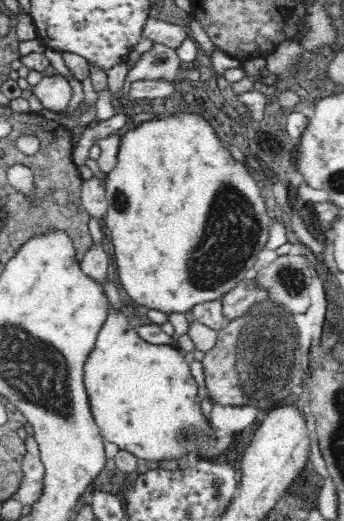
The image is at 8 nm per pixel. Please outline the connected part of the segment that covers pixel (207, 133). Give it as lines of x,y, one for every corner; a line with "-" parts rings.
175,113
160,118
144,118
124,133
116,168
106,176
107,207
103,214
103,228
109,234
112,248
114,248
118,282
134,304
144,306
146,310
162,312
162,314
167,314
170,317
171,314
188,314
188,312
193,312
194,306
221,301
226,294
229,294
230,290
234,290
236,285
257,274
257,256
264,250
271,218
266,213
268,208
264,203
258,182
248,172
248,166
240,160
236,161
225,147
225,144
220,143
214,129
206,120
199,115
189,113

